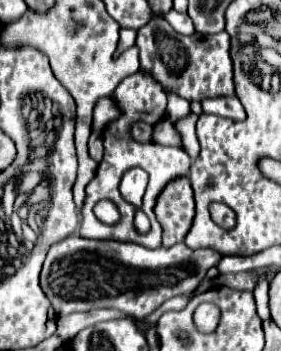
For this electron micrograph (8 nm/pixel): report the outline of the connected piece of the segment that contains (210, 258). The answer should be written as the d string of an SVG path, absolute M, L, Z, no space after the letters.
M69 236L47 252L41 288L59 316L113 306L143 320L165 300L193 292L207 270L217 266L221 258L217 250L191 250L183 242L171 248L149 250L133 242L89 242L81 236Z

